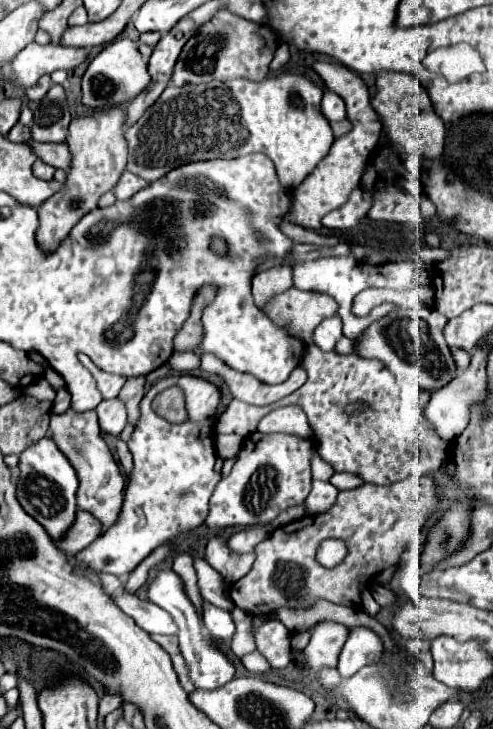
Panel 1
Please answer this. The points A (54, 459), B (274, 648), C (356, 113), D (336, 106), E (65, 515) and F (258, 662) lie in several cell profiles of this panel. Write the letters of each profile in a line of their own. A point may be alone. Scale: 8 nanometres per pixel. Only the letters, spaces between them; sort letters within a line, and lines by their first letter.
A E
B
C
D
F

